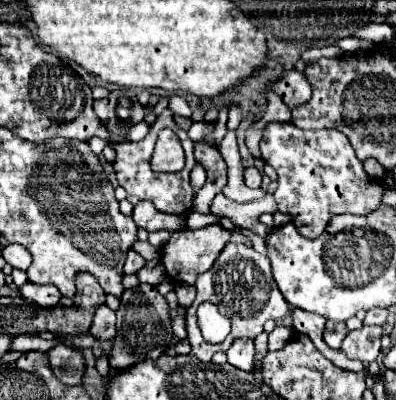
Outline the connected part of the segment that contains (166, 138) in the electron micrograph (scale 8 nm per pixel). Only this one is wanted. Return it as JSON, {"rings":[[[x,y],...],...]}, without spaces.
{"rings":[[[170,128],[160,130],[150,164],[152,170],[158,172],[177,172],[184,168],[185,155],[181,142]]]}

